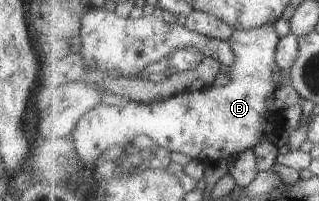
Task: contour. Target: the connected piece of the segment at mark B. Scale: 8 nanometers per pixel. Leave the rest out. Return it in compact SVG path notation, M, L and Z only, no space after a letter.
M264 25L258 29L235 30L234 35L229 39L234 49L234 65L229 72L229 81L220 87L207 87L196 91L182 91L178 95L172 95L164 101L154 103L140 103L138 101L128 102L126 105L98 104L94 109L86 112L82 119L76 124L72 133L76 141L78 153L86 169L90 170L95 161L104 153L114 147L125 151L132 140L139 135L149 137L153 142L166 148L170 152L189 155L204 164L224 161L224 159L235 159L246 149L256 149L264 141L271 142L274 137L280 137L284 131L284 115L282 110L270 111L268 97L276 91L274 73L278 73L281 67L276 63L276 49L280 35L276 33L276 26Z

